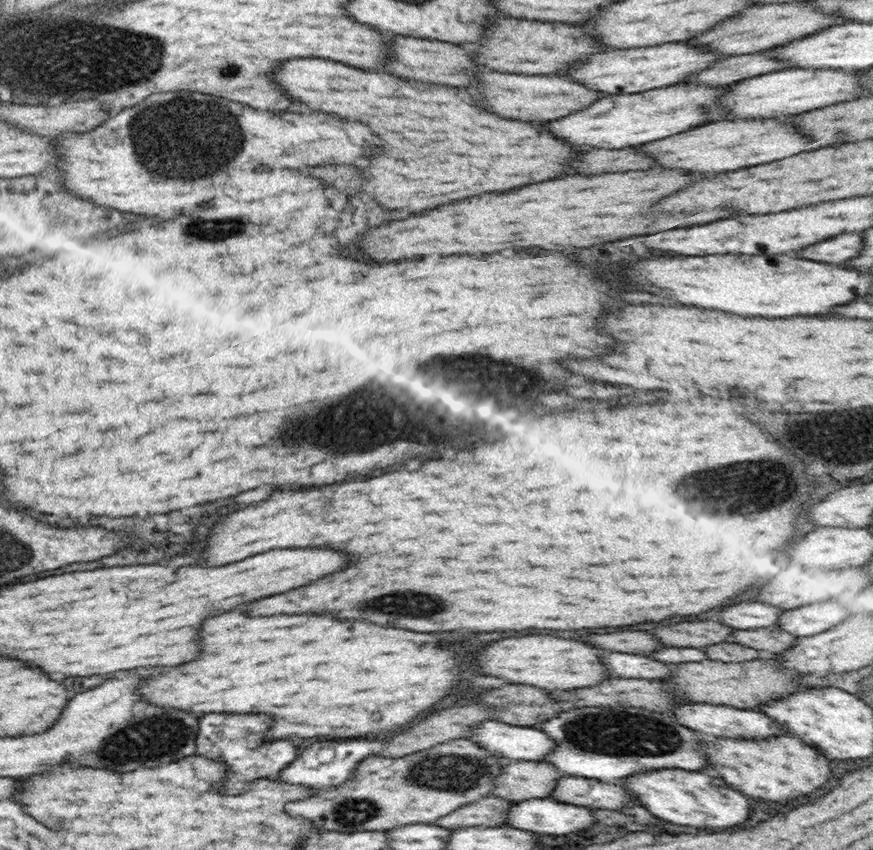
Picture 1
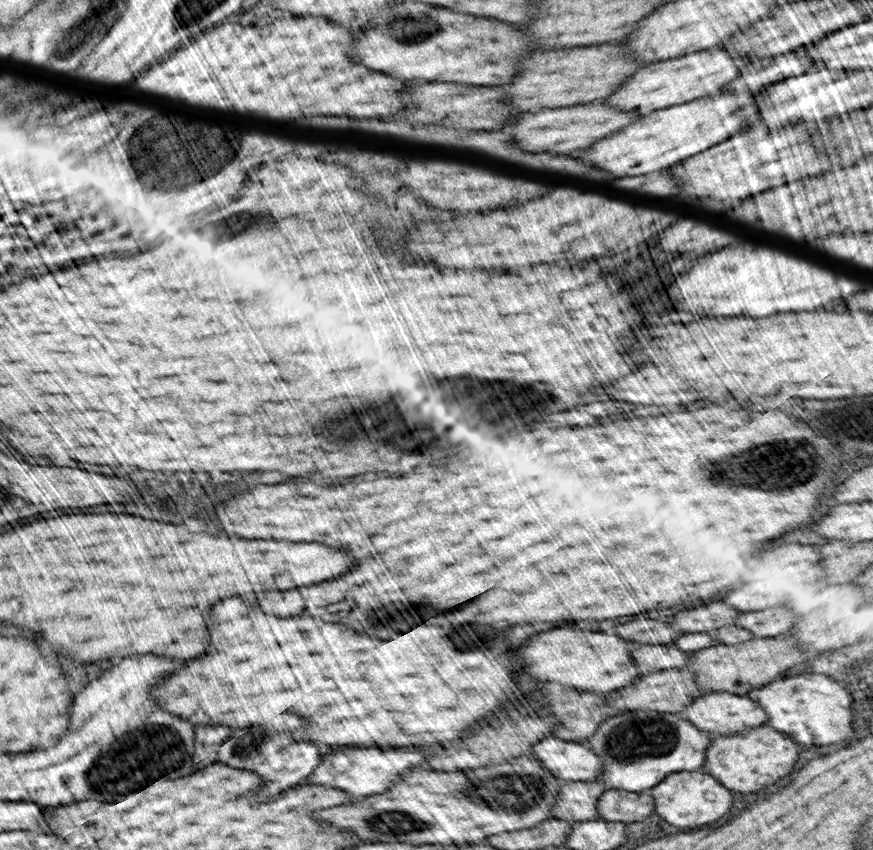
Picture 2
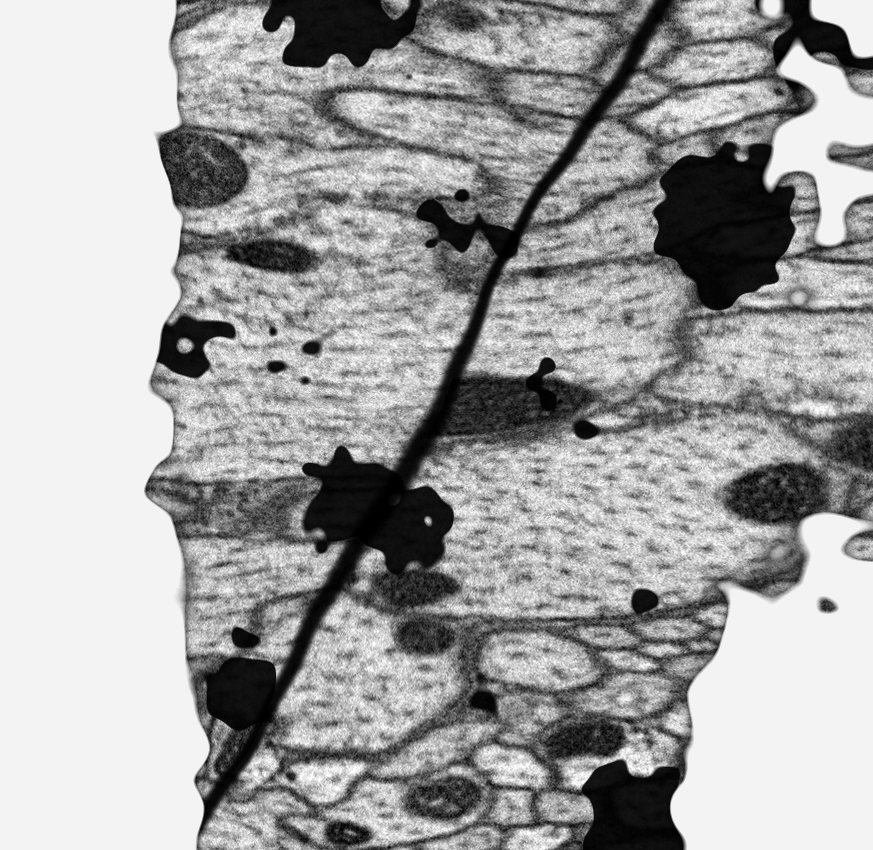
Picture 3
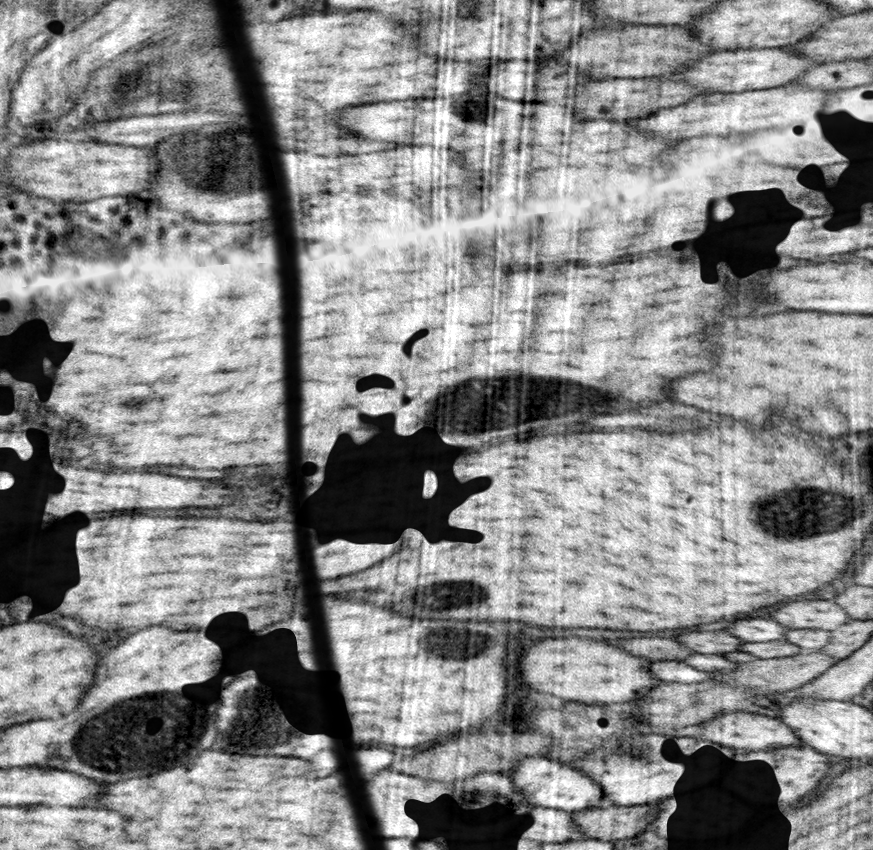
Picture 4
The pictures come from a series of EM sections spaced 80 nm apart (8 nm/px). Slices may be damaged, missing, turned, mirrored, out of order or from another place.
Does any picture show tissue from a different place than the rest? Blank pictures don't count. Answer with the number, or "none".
none

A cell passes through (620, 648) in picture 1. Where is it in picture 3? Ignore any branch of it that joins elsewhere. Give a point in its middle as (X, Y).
(600, 636)

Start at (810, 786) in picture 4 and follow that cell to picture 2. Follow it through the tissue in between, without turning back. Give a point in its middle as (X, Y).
(758, 759)

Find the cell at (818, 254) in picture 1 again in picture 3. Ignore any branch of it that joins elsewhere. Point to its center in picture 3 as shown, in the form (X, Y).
(861, 251)

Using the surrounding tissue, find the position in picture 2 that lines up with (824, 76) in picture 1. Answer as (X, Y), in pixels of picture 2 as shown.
(819, 83)

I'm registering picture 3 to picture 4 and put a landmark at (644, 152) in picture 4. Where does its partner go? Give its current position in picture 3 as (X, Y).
(662, 144)

